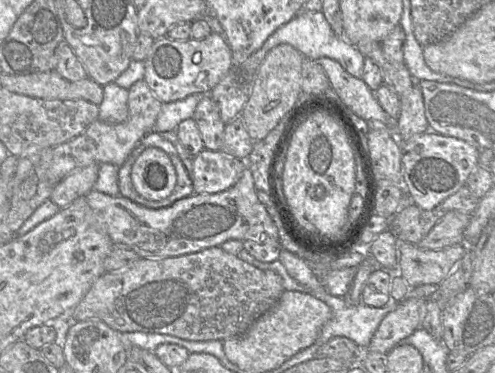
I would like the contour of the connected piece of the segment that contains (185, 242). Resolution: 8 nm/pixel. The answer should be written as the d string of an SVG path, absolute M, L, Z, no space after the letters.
M246 167L237 183L225 191L195 194L159 209L147 208L127 198L113 197L94 189L84 197L115 247L127 247L140 258L165 258L220 246L231 239L244 241L247 231L255 225L262 225L264 234L279 240L277 227L258 200L256 191L252 172Z

